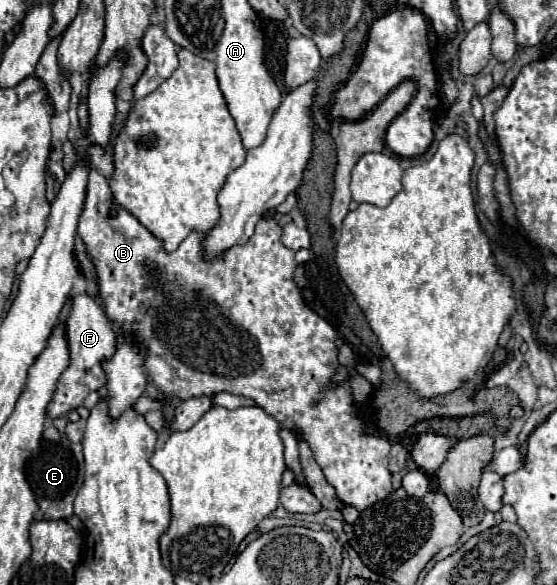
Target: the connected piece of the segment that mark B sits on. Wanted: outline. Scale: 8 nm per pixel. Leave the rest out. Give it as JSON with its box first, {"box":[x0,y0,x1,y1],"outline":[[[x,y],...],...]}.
{"box":[78,168,390,510],"outline":[[[92,168],[84,210],[78,220],[78,234],[96,266],[108,318],[116,330],[136,334],[140,346],[146,348],[148,358],[144,368],[158,390],[182,400],[212,396],[218,392],[252,398],[284,428],[302,434],[328,484],[334,486],[340,502],[364,510],[376,500],[390,496],[390,442],[366,434],[362,416],[352,400],[350,380],[338,384],[332,382],[332,376],[340,368],[336,348],[338,334],[324,318],[304,304],[300,288],[294,282],[294,250],[282,244],[282,228],[274,218],[262,218],[256,224],[254,236],[244,246],[230,248],[222,260],[204,262],[200,258],[200,240],[204,236],[200,232],[192,232],[176,252],[168,254],[162,250],[158,238],[154,238],[130,212],[116,204],[108,180]]]}

